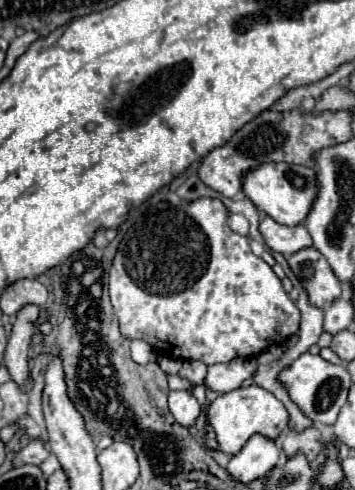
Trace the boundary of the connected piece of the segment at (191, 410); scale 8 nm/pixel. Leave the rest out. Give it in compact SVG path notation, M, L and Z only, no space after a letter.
M170 391L168 405L170 405L170 411L176 417L176 421L184 427L190 427L196 421L196 417L200 415L200 403L188 391Z

